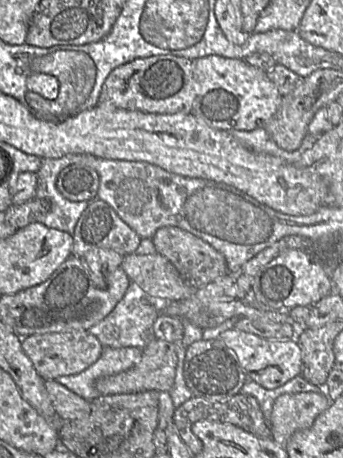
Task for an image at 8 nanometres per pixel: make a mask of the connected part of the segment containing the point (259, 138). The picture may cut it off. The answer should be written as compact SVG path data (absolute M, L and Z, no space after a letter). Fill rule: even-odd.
M258 128L252 131L231 130L228 133L255 152L281 158L290 164L297 162L305 151L311 149L319 137L308 134L297 150L286 151L276 144L265 128Z

